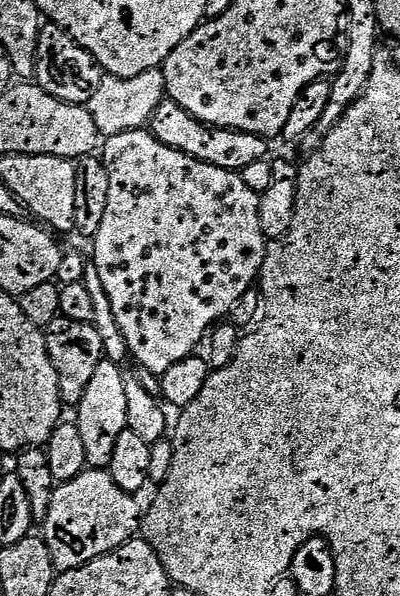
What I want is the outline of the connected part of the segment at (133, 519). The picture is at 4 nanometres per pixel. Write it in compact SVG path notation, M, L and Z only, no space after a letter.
M86 469L79 477L54 486L49 512L43 524L43 538L54 572L79 569L95 557L103 557L134 538L143 518L133 508L134 496L115 485L108 470Z

